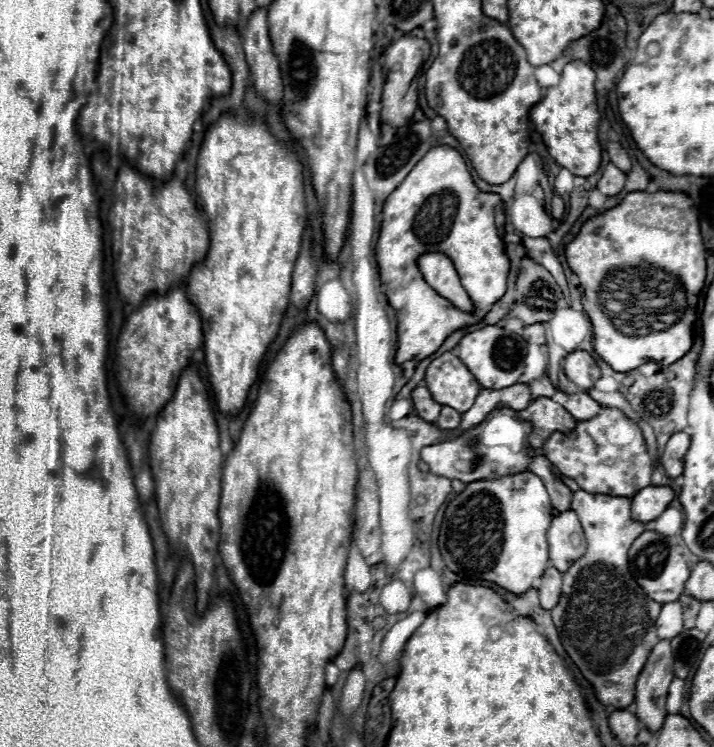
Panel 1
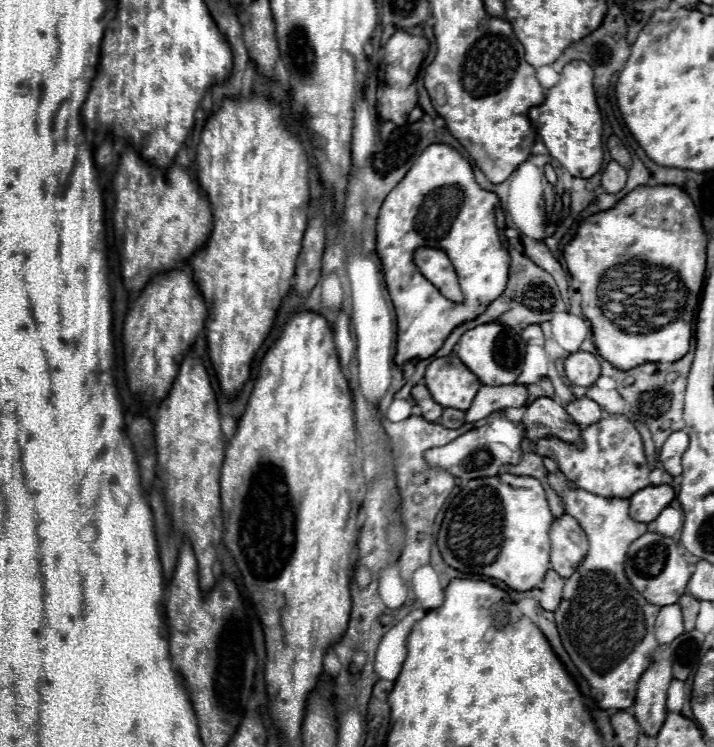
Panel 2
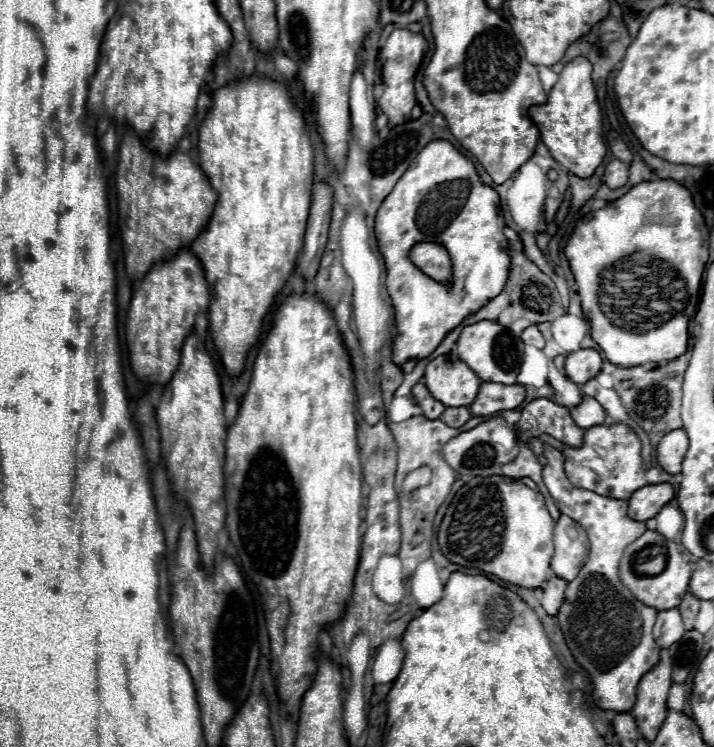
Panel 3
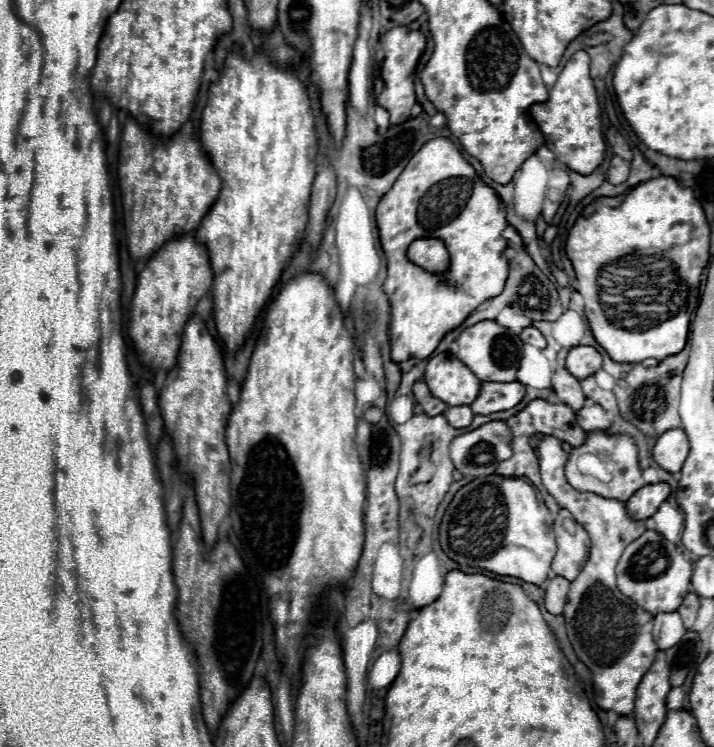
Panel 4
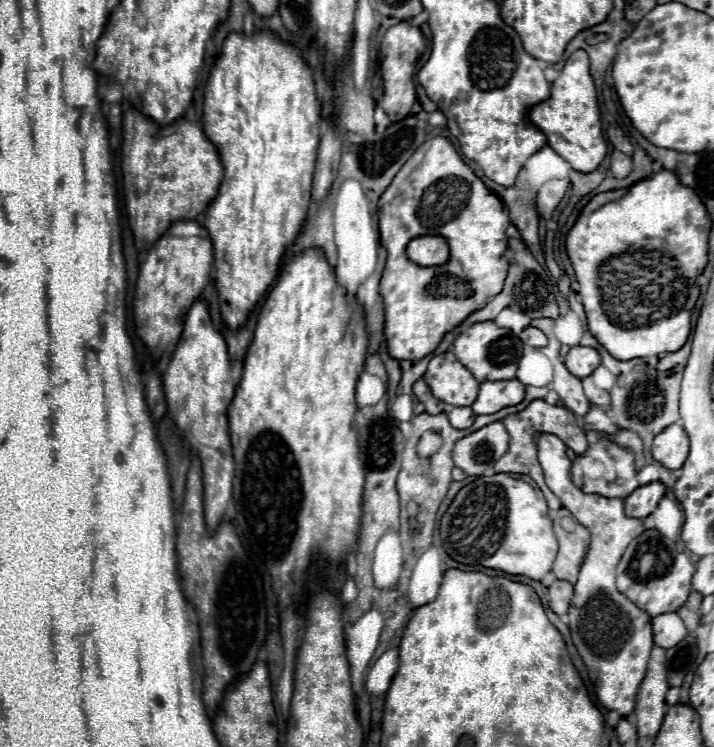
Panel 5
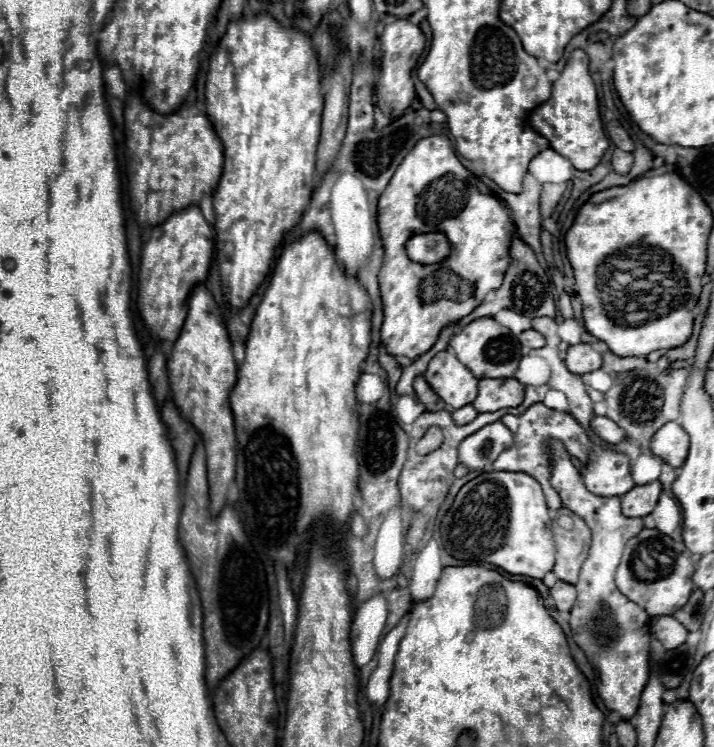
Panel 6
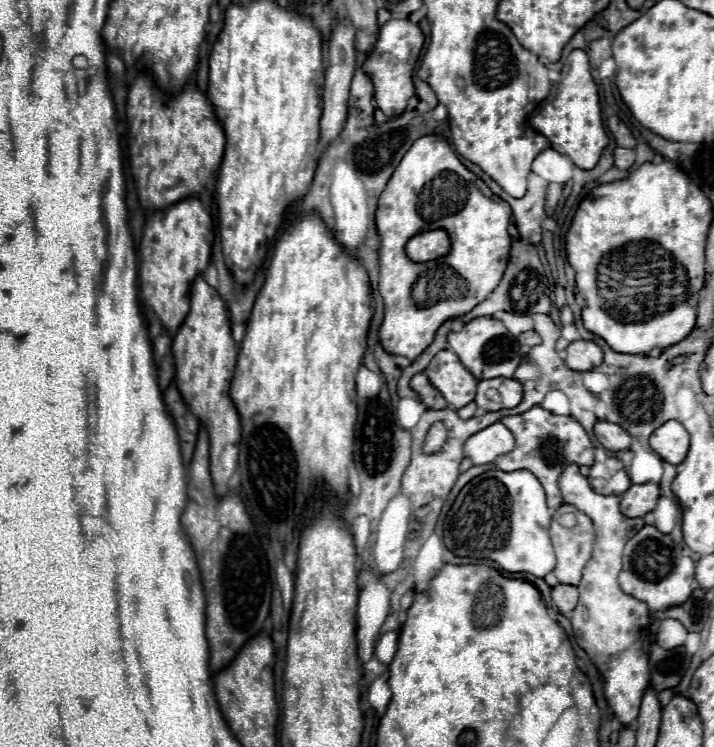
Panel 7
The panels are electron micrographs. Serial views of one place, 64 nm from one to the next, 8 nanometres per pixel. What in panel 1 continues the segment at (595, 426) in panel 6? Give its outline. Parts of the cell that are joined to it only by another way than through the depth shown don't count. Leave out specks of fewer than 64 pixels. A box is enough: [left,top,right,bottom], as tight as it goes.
[564,392,600,420]

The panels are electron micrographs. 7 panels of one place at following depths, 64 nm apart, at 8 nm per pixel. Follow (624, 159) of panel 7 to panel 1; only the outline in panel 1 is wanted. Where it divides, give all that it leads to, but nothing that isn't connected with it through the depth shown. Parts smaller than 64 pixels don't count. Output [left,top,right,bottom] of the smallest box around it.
[596,164,626,196]

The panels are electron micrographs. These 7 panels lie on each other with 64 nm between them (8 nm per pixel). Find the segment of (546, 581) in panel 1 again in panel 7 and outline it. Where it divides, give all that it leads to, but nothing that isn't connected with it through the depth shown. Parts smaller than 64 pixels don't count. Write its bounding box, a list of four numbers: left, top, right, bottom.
[552,584,578,614]

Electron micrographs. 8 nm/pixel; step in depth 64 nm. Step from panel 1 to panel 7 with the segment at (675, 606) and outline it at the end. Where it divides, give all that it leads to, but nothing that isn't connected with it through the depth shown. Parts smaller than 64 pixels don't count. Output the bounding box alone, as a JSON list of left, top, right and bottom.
[658,618,688,650]

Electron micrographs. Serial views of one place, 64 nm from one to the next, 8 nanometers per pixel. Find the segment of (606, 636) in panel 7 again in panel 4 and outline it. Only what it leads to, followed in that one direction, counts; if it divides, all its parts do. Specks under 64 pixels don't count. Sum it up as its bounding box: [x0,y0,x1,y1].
[538,436,658,716]

